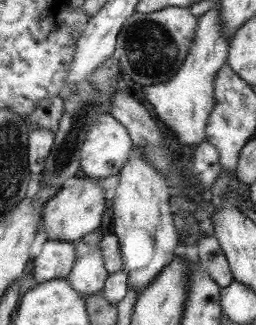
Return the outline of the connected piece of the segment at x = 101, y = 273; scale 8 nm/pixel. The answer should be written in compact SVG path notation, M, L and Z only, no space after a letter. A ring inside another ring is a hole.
M102 225L99 227L73 243L74 264L65 279L81 296L99 294L107 277L108 272L104 268L102 253L98 248L100 239L104 237L104 230Z

